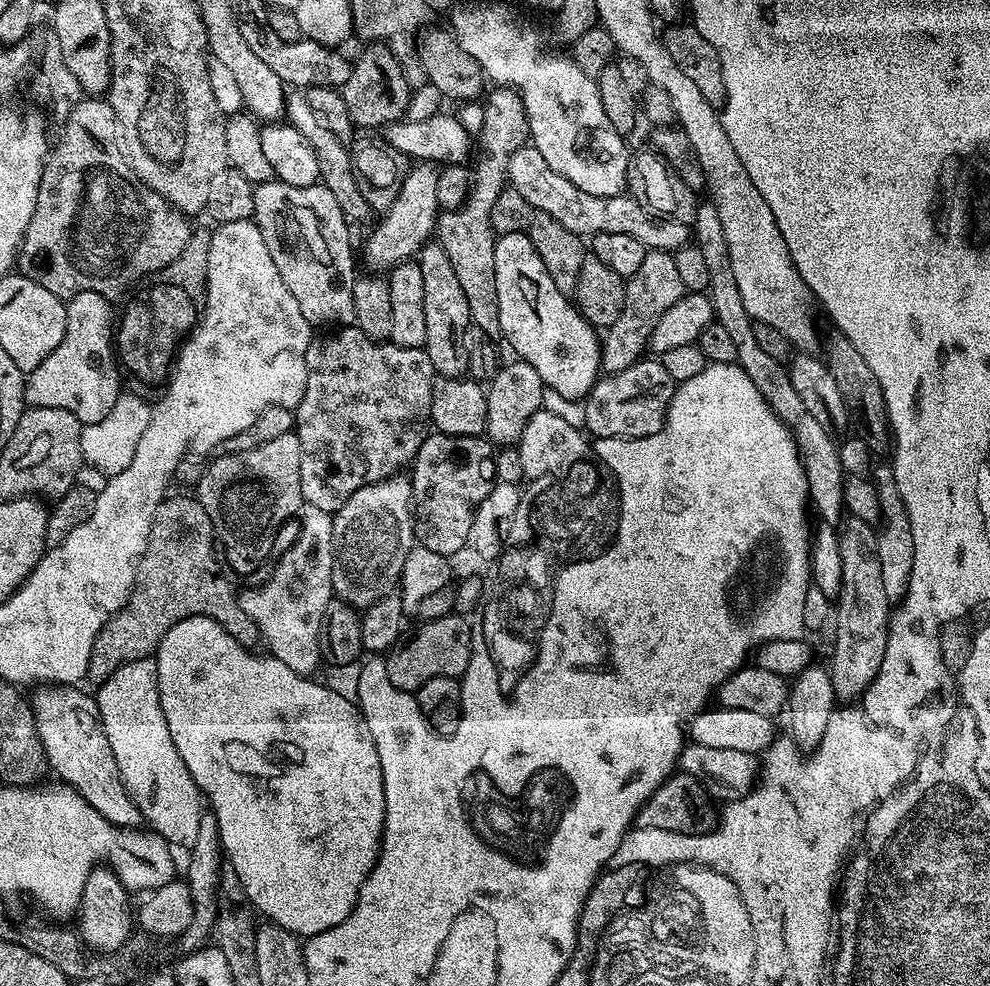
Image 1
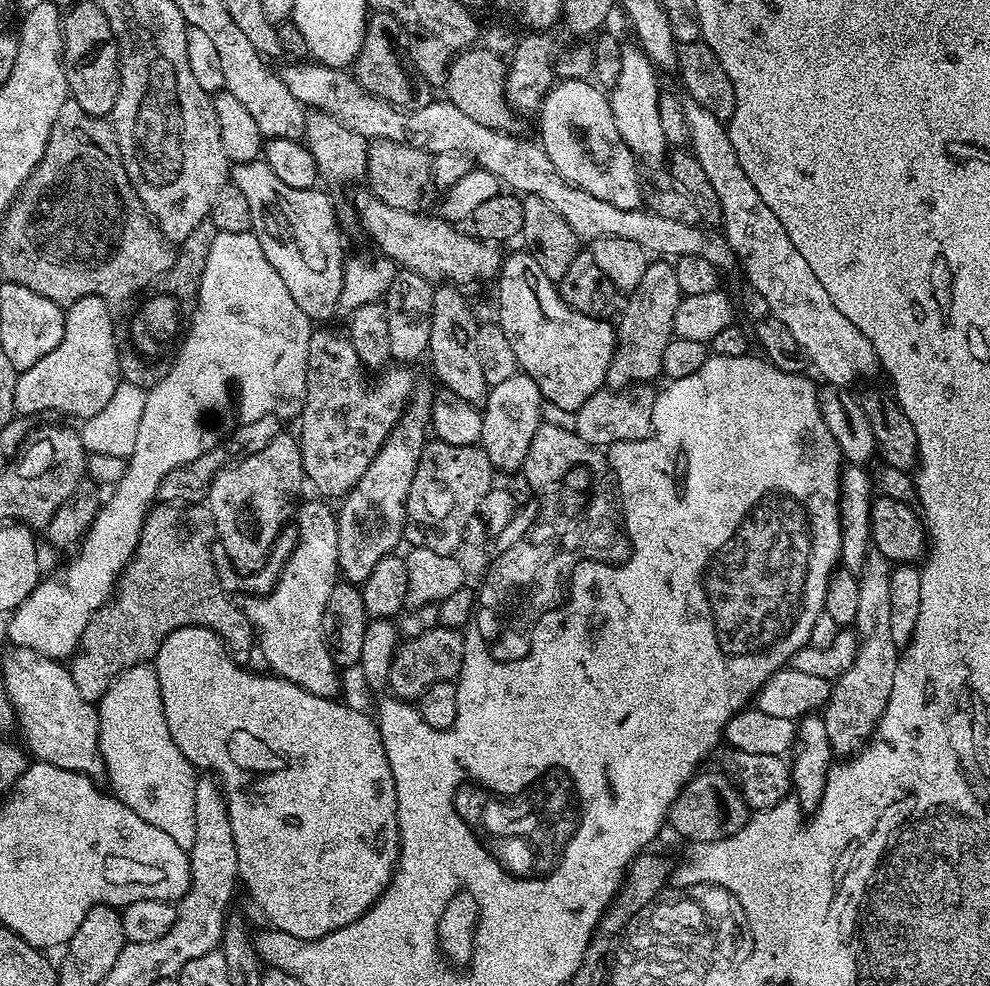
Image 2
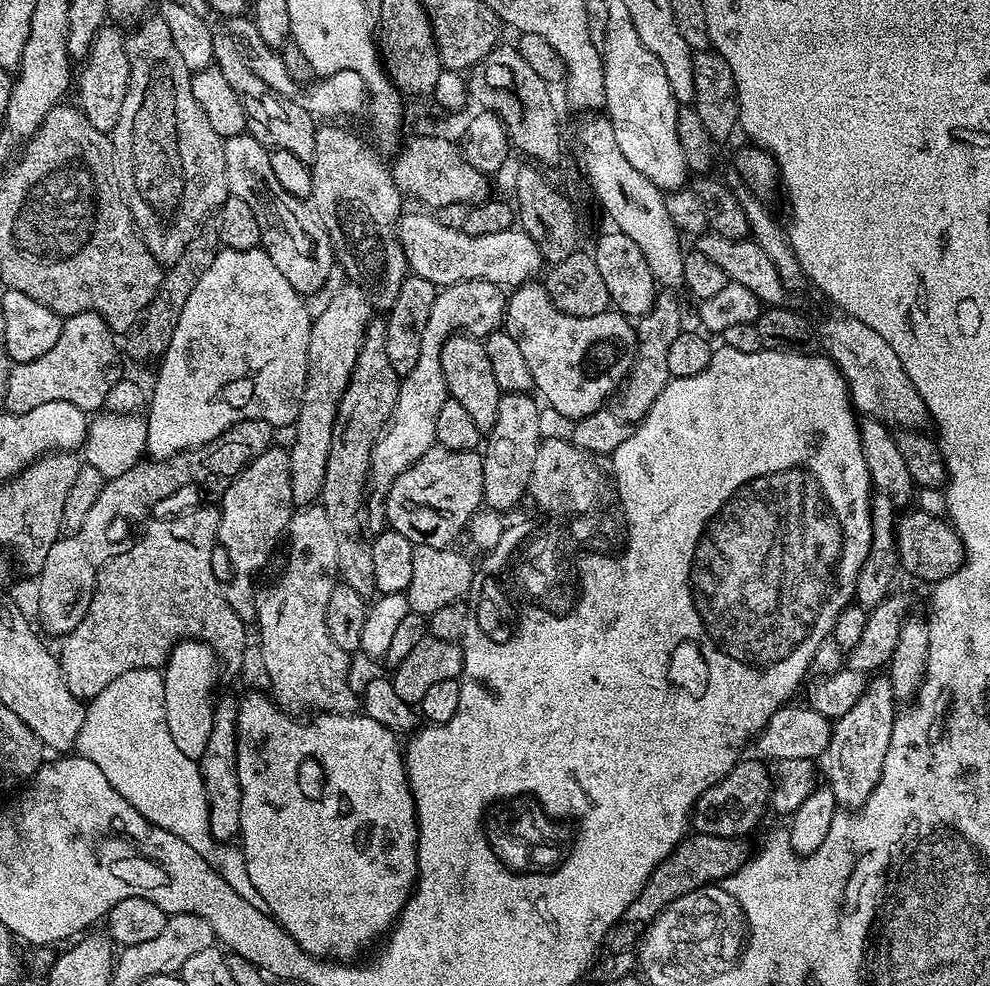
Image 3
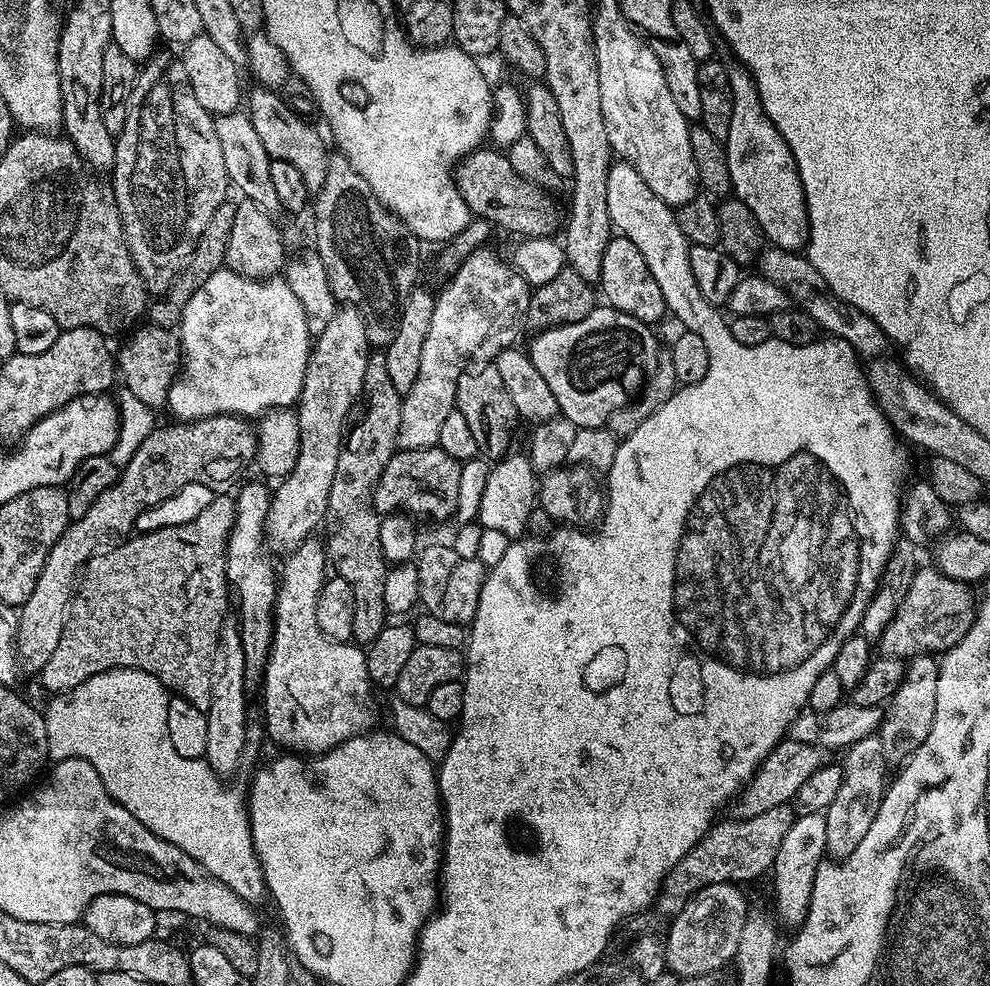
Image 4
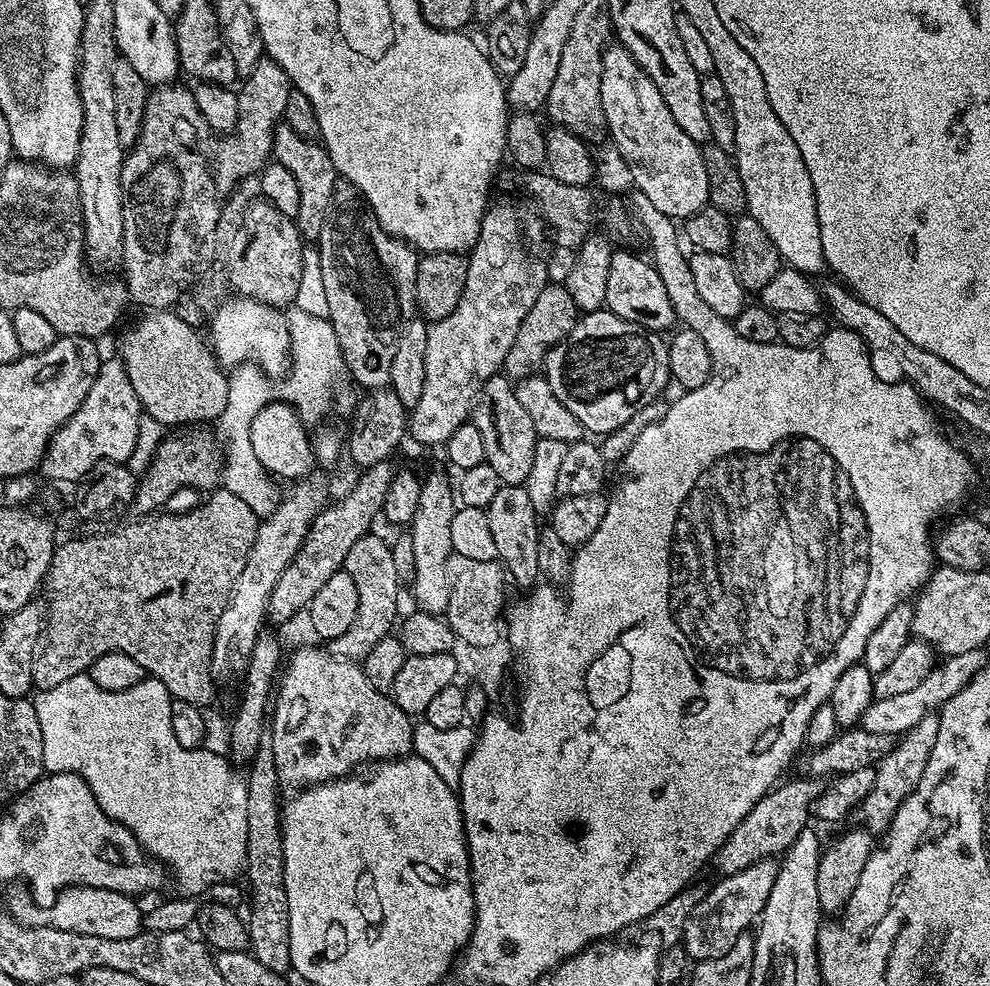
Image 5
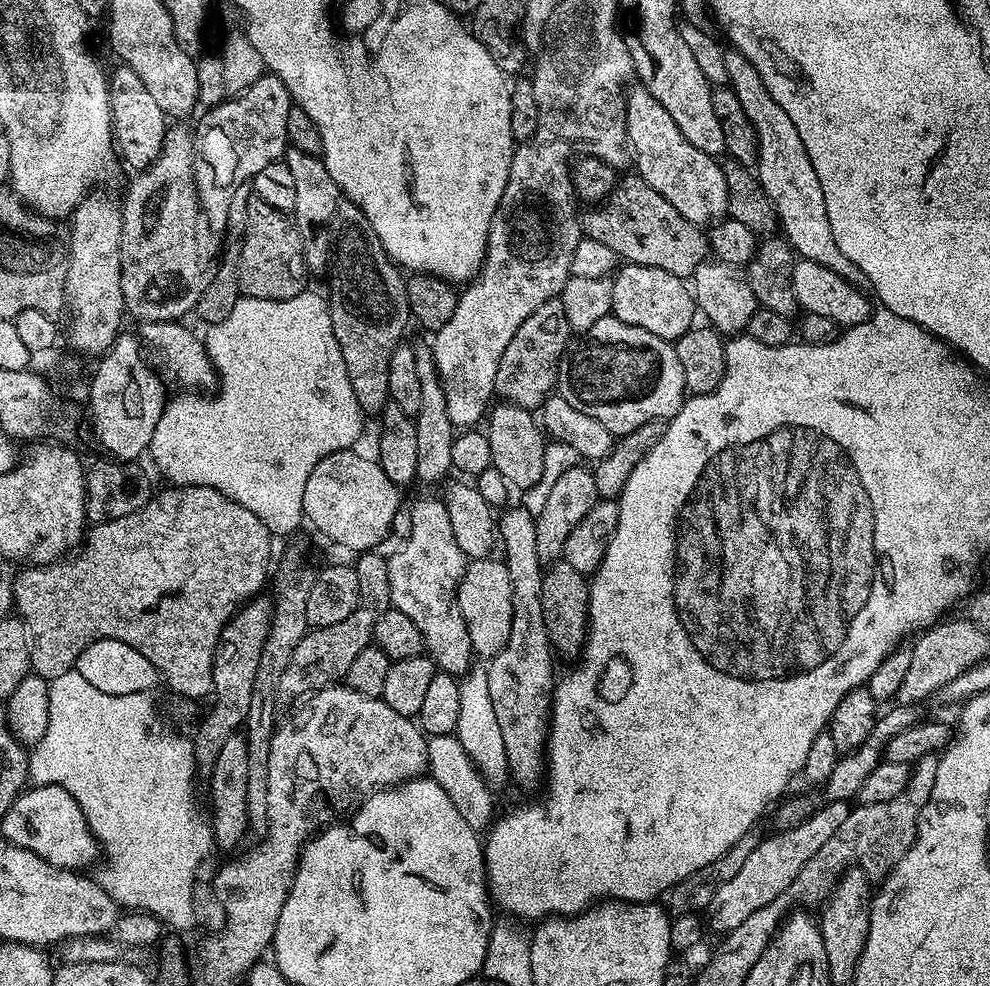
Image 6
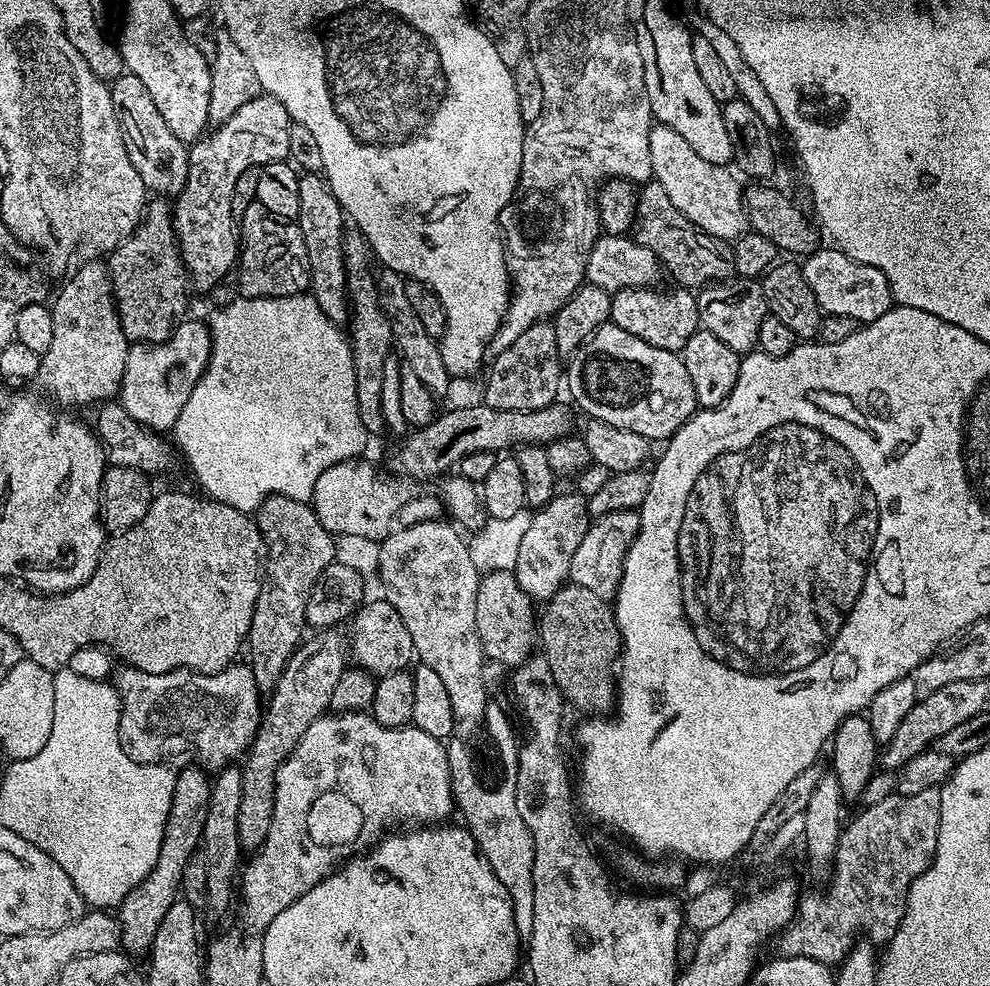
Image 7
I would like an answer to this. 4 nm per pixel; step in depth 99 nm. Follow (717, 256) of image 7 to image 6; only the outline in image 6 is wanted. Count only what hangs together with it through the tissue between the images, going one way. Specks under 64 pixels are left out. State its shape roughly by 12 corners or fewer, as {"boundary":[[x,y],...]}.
{"boundary":[[637,174],[582,216],[621,261],[690,278],[707,235]]}

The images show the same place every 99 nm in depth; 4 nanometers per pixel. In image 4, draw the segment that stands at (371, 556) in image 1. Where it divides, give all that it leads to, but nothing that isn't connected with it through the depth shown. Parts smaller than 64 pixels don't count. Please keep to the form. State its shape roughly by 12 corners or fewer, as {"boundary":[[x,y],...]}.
{"boundary":[[489,250],[436,296],[401,449],[435,448],[456,383],[517,343],[530,286]]}

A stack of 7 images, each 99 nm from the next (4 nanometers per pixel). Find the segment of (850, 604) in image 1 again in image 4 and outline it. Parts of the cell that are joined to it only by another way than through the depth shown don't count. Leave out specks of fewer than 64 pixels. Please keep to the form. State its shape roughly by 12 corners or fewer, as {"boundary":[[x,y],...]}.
{"boundary":[[877,735],[845,749],[824,813],[827,853],[865,838],[888,784]]}

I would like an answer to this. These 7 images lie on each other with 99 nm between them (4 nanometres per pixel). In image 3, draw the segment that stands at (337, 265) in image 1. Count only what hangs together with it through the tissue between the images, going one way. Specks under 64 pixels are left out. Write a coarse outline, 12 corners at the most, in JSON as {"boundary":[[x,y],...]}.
{"boundary":[[224,140],[226,182],[260,244],[301,294],[334,269],[319,215],[286,194],[270,151]]}

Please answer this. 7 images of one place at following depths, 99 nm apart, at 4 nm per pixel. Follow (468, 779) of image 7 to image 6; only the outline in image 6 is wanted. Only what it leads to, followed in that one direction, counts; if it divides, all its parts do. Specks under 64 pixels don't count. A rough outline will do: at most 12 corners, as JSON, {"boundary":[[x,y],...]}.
{"boundary":[[489,672],[460,680],[454,735],[492,790],[510,778]]}

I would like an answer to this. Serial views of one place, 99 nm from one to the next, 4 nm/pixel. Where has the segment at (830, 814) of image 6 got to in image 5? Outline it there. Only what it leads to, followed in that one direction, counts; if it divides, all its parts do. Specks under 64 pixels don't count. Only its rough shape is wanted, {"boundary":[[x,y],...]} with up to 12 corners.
{"boundary":[[766,858],[721,877],[691,912],[682,943],[719,956],[753,925],[779,868]]}

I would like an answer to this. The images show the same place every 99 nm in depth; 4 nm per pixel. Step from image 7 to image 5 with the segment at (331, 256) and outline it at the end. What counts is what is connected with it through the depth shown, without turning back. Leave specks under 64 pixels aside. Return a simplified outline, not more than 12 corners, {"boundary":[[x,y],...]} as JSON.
{"boundary":[[281,122],[271,159],[298,182],[301,237],[319,241],[338,173],[323,143]]}

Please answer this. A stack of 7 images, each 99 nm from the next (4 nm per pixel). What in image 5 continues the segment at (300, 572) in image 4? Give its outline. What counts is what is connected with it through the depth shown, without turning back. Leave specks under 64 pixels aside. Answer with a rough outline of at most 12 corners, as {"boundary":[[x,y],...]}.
{"boundary":[[300,648],[270,712],[281,785],[413,751],[359,663]]}

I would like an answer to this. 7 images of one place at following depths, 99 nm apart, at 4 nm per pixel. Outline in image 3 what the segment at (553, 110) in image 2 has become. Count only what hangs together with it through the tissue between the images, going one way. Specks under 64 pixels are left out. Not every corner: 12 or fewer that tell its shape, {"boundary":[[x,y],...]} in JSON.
{"boundary":[[581,119],[576,160],[657,285],[684,283],[665,193],[626,160],[608,119]]}

